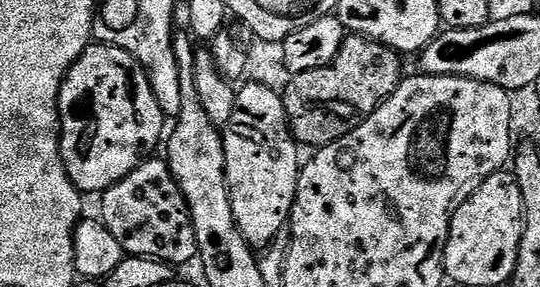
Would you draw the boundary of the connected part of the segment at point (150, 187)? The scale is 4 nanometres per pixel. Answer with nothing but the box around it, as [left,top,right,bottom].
[100,157,198,268]

